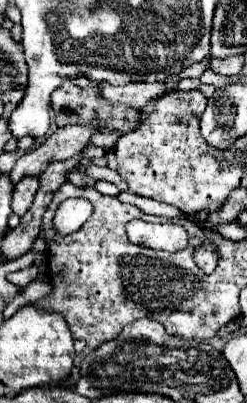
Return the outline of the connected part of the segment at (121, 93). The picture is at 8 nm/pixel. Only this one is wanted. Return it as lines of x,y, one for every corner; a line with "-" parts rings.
100,83
100,89
102,89
102,97
106,97
106,101
124,103
138,111
142,111
152,99
162,97
166,93
164,83
128,83
122,87
112,87
108,83

